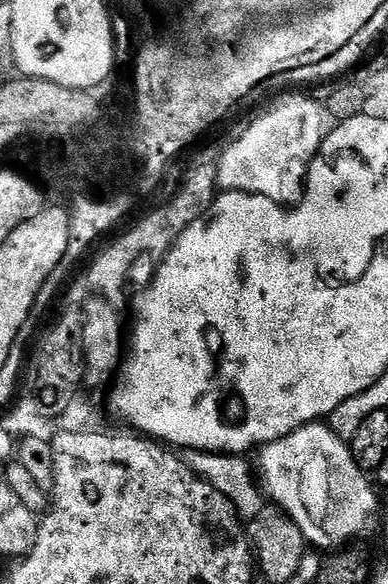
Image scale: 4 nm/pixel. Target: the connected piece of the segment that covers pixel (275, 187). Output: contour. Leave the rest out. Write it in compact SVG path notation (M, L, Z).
M293 97L257 117L217 158L217 183L227 193L254 193L282 207L296 207L305 196L309 163L321 148L323 109L309 97Z

